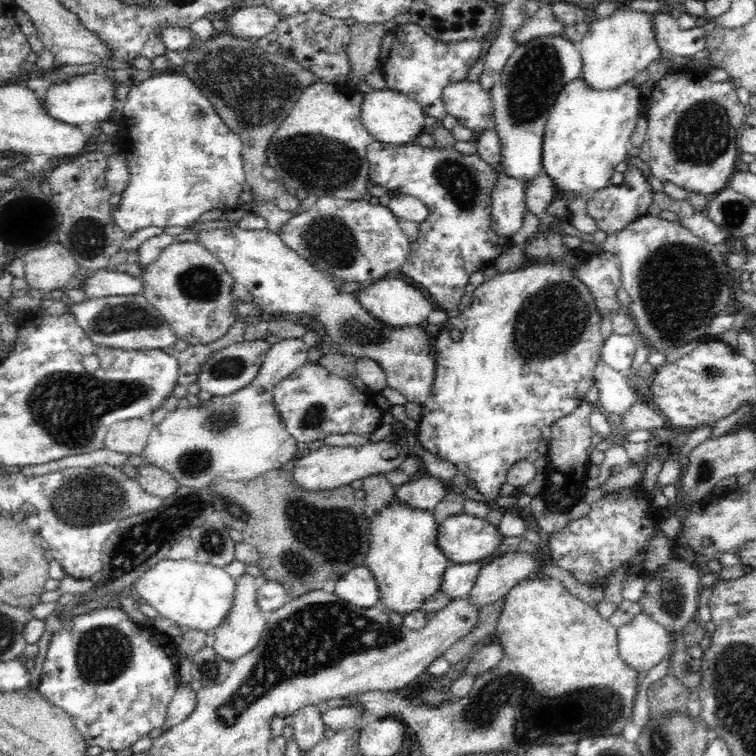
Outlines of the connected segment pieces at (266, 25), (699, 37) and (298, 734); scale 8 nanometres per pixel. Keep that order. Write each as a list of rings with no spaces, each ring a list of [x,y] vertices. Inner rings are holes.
[[[264,4],[244,5],[226,18],[226,25],[230,26],[232,35],[255,40],[270,34],[282,18],[280,14],[276,14]]]
[[[666,10],[657,13],[656,31],[661,50],[673,56],[689,58],[706,46],[707,36],[701,22],[694,28],[683,29]]]
[[[322,704],[302,705],[290,715],[294,728],[293,736],[298,744],[298,748],[310,749],[313,745],[318,744],[318,741],[323,737],[326,726],[320,714],[321,708]]]

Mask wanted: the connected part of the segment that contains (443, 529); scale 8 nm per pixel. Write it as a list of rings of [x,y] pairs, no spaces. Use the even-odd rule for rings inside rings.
[[[464,512],[446,517],[436,528],[438,548],[454,564],[490,557],[502,539],[499,527]]]

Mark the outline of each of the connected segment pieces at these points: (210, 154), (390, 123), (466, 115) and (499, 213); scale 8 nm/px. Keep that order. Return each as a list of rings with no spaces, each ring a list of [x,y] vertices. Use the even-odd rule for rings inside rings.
[[[156,72],[131,86],[123,105],[115,144],[116,150],[126,159],[130,182],[120,194],[119,204],[113,206],[113,224],[117,228],[124,234],[131,234],[146,226],[189,227],[204,212],[236,208],[246,184],[241,138],[224,124],[209,99],[188,76]]]
[[[389,89],[376,90],[363,95],[361,104],[361,123],[373,136],[373,139],[386,144],[406,144],[416,141],[417,136],[424,130],[423,108],[410,97]]]
[[[451,81],[443,89],[442,98],[447,114],[452,114],[458,124],[470,128],[474,134],[494,128],[491,95],[479,82]]]
[[[502,174],[492,194],[491,228],[500,236],[511,238],[522,228],[526,208],[524,185]]]

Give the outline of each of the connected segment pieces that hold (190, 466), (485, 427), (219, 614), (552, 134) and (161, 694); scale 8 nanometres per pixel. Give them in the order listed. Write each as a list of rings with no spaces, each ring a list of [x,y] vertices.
[[[281,339],[270,346],[256,378],[246,388],[224,398],[212,396],[199,407],[189,405],[167,411],[149,436],[142,454],[145,463],[166,469],[178,481],[178,486],[207,489],[218,477],[248,480],[266,471],[280,469],[282,464],[298,458],[297,440],[283,427],[271,392],[279,380],[309,362],[310,348],[302,339]]]
[[[558,225],[553,228],[545,228],[538,236],[526,241],[522,245],[525,255],[530,256],[530,261],[522,268],[516,271],[499,273],[490,281],[486,281],[476,287],[471,295],[472,305],[464,312],[461,312],[457,318],[449,318],[448,322],[452,328],[458,329],[461,333],[461,339],[454,342],[446,330],[442,330],[435,338],[435,349],[437,352],[437,368],[435,372],[434,384],[426,402],[422,405],[422,420],[417,424],[414,435],[421,442],[422,446],[442,460],[448,460],[457,467],[459,472],[464,472],[470,483],[481,492],[487,502],[497,502],[500,498],[502,484],[506,483],[508,470],[516,462],[524,460],[528,452],[536,450],[538,442],[542,438],[542,429],[551,427],[556,420],[564,416],[569,416],[585,401],[586,393],[590,386],[595,384],[593,372],[596,364],[601,359],[601,351],[606,336],[606,331],[601,329],[603,318],[599,315],[598,309],[595,308],[594,300],[590,292],[587,291],[586,285],[576,280],[570,268],[576,268],[576,265],[562,263],[561,258],[567,254],[574,253],[568,247],[568,235],[560,231]]]
[[[160,560],[141,573],[130,590],[137,600],[156,608],[162,618],[170,618],[192,632],[214,632],[236,604],[236,581],[232,576],[225,569],[192,560]]]
[[[582,77],[566,84],[549,112],[542,146],[542,170],[554,185],[554,198],[546,212],[560,221],[569,221],[568,203],[575,197],[585,200],[610,183],[616,165],[627,157],[630,135],[640,117],[639,86],[632,81],[614,89],[595,90]]]
[[[101,607],[91,610],[89,613],[76,615],[72,620],[63,621],[59,625],[59,629],[52,635],[48,650],[43,663],[41,676],[39,680],[38,692],[46,697],[50,703],[58,705],[64,709],[71,717],[78,731],[86,737],[90,746],[100,746],[102,750],[118,750],[119,752],[129,752],[131,746],[140,740],[142,736],[146,736],[154,728],[165,726],[166,710],[168,710],[171,700],[180,685],[176,670],[178,670],[178,653],[177,640],[168,636],[168,634],[160,633],[155,628],[150,630],[140,630],[140,626],[130,620],[130,617],[119,607]]]

